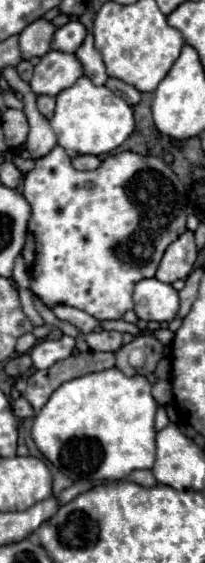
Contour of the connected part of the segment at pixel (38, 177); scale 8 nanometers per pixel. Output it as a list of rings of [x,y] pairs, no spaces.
[[[58,145],[46,157],[36,159],[36,167],[24,175],[24,191],[22,193],[28,199],[28,203],[32,205],[32,217],[30,217],[30,225],[28,225],[28,239],[26,239],[26,247],[24,247],[24,261],[26,261],[26,267],[28,267],[28,275],[30,275],[30,289],[48,307],[54,307],[54,305],[62,303],[62,305],[70,305],[70,307],[82,309],[82,311],[90,313],[96,319],[120,319],[128,309],[132,309],[134,307],[134,303],[132,303],[134,285],[140,279],[154,277],[156,267],[158,267],[166,247],[172,241],[176,241],[186,231],[186,195],[184,195],[184,185],[174,175],[174,171],[158,157],[144,157],[144,155],[138,155],[138,153],[132,153],[132,151],[122,151],[122,153],[116,153],[116,155],[108,155],[100,163],[100,167],[94,169],[94,171],[76,171],[70,165],[70,157],[66,155],[66,151]]]

